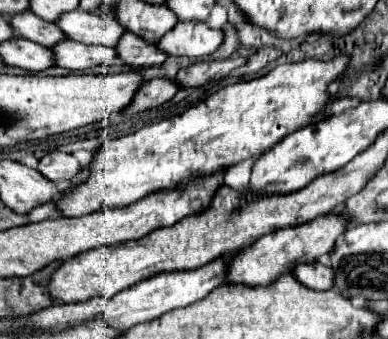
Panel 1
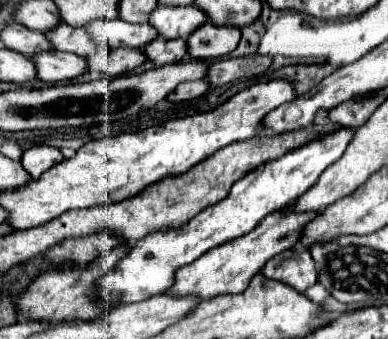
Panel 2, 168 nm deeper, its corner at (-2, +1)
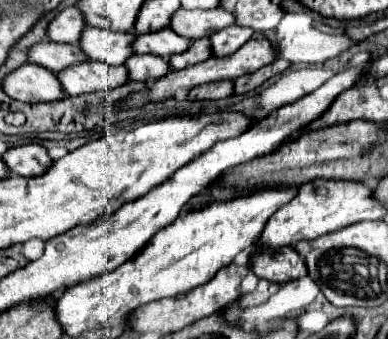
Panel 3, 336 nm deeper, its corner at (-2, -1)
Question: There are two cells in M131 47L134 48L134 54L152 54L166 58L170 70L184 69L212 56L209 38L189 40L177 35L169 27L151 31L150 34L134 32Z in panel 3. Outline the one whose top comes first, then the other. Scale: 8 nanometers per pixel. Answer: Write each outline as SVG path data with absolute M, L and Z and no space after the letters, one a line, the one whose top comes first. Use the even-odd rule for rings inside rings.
M164 27L163 30L151 31L150 34L134 32L134 54L152 54L163 58L182 54L190 46L190 40L177 35L173 29Z
M209 38L190 40L190 46L182 54L171 55L168 58L170 70L184 69L197 63L202 63L212 56Z

